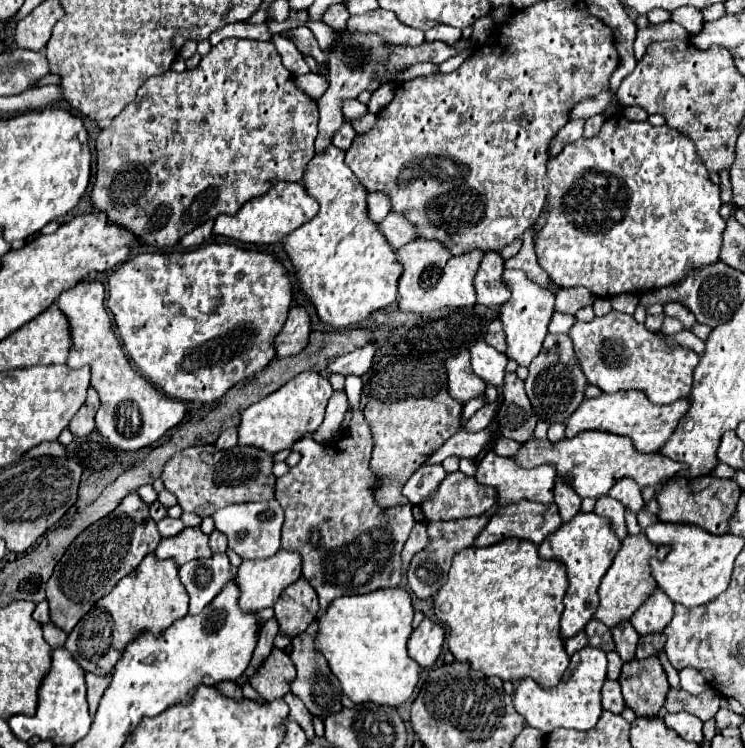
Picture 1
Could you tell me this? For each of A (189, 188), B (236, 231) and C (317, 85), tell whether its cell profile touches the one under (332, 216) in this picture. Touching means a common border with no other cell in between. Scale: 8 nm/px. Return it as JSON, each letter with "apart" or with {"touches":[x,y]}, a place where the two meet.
{"A":{"touches":[306,168]},"B":{"touches":[313,216]},"C":"apart"}

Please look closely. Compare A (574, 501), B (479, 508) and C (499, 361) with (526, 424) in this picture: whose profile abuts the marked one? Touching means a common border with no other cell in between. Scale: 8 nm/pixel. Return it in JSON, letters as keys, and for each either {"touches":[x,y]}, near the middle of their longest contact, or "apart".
{"A":"apart","B":"apart","C":{"touches":[503,382]}}

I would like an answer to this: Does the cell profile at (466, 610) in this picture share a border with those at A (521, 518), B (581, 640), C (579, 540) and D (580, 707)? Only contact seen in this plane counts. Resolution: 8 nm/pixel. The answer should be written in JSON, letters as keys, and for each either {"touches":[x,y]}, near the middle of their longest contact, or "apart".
{"A":{"touches":[507,538]},"B":{"touches":[565,649]},"C":{"touches":[566,589]},"D":{"touches":[547,685]}}

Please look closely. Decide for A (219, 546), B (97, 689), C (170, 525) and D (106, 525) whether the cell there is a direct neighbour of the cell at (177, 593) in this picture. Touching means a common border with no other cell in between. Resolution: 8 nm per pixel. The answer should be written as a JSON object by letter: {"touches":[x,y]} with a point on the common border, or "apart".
{"A":"apart","B":{"touches":[98,674]},"C":"apart","D":{"touches":[111,590]}}

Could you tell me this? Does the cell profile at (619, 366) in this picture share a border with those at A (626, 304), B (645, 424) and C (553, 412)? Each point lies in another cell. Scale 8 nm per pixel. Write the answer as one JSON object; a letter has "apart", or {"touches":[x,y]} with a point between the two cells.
{"A":{"touches":[622,312]},"B":{"touches":[646,395]},"C":{"touches":[577,358]}}

